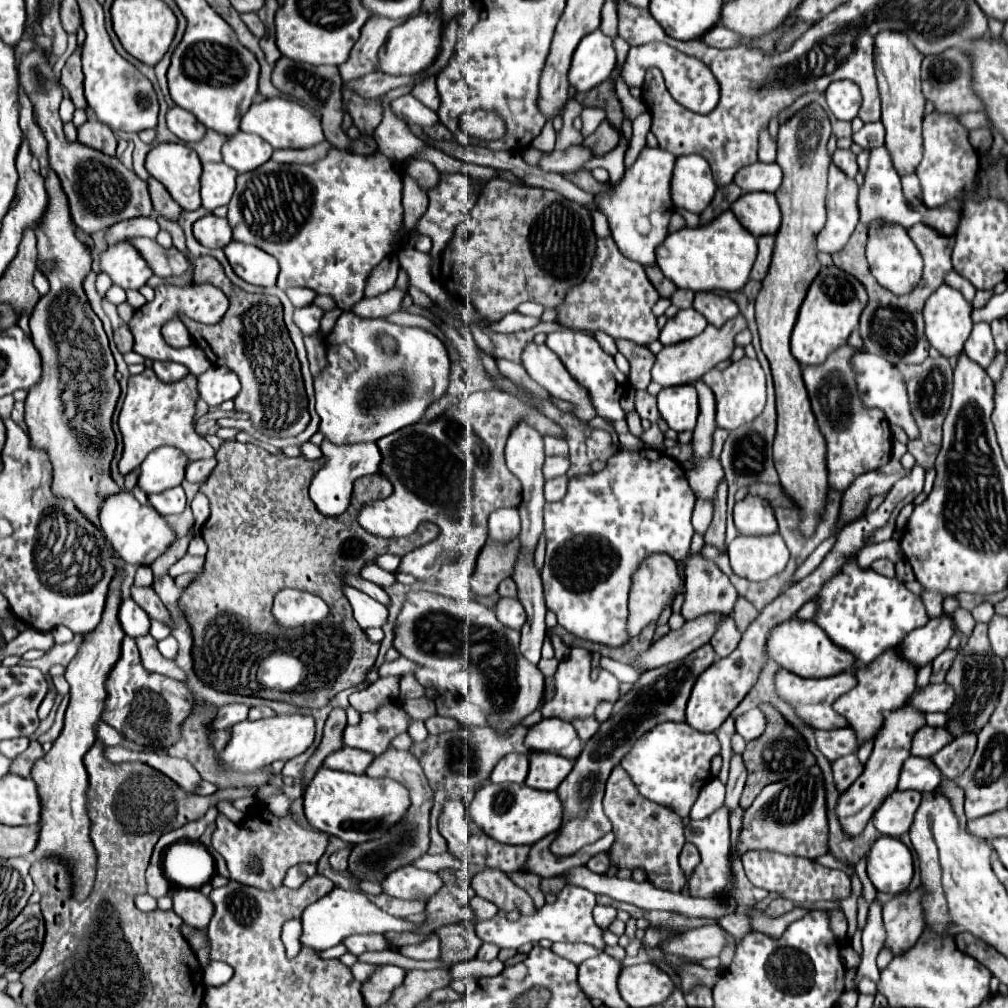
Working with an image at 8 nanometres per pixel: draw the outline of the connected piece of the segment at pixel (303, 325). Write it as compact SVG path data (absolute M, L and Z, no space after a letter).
M308 305L304 309L300 309L302 315L296 317L296 323L300 325L300 329L304 331L304 335L312 335L312 333L318 333L320 329L320 319L324 315L324 311L316 305Z

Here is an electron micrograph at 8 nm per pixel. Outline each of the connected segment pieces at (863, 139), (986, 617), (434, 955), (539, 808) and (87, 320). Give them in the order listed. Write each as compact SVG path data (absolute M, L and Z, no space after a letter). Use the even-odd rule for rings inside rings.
M880 121L876 123L866 123L858 133L852 135L854 143L860 145L862 149L874 149L884 145L884 125Z
M982 603L982 605L978 605L978 607L974 607L972 609L972 615L974 615L974 619L980 623L980 621L990 621L990 617L994 615L994 609L992 609L992 605L990 603Z
M430 933L422 943L418 945L406 945L398 949L400 955L410 959L438 959L440 957L440 941L438 933Z
M488 783L476 791L474 801L468 807L472 821L494 841L506 845L534 845L542 837L560 829L562 803L556 793L530 789L528 785L516 783Z
M50 171L46 179L46 191L50 195L50 205L42 223L36 227L38 265L54 261L56 267L46 275L50 281L48 295L38 301L30 317L32 341L42 357L42 377L38 385L28 391L24 421L30 441L36 449L48 453L54 467L52 493L60 499L70 499L88 521L98 525L102 501L122 491L110 477L110 463L116 451L112 415L120 397L120 385L114 377L116 363L102 321L90 309L82 289L82 281L90 273L92 253L74 237L68 201L66 195L62 195L64 191L54 171Z

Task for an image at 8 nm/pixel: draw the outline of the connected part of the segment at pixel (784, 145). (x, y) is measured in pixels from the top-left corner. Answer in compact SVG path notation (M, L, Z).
M806 105L794 117L778 127L778 157L776 163L784 171L784 181L776 199L782 209L782 225L778 229L772 265L762 279L762 289L756 297L756 321L762 341L762 351L770 361L774 387L776 387L776 411L778 427L774 437L774 463L780 477L780 485L786 495L800 507L804 535L812 535L826 505L828 495L828 471L826 471L826 441L816 425L810 409L808 393L802 381L802 367L790 353L790 333L798 317L798 309L806 297L810 281L820 271L816 257L816 235L824 227L826 209L826 175L830 155L826 149L830 137L830 119L820 105Z

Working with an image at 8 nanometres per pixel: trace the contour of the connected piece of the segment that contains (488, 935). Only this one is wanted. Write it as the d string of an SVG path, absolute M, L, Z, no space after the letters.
M566 885L558 893L554 903L546 903L534 915L520 917L516 923L510 923L506 917L496 915L488 921L478 923L476 933L482 941L496 943L502 949L506 949L506 947L518 949L524 943L538 943L540 939L548 939L548 941L566 941L566 943L588 943L588 945L604 951L604 947L606 947L606 943L602 939L604 931L592 919L594 905L596 905L596 895L594 893L590 893L588 889L582 889L578 885Z

